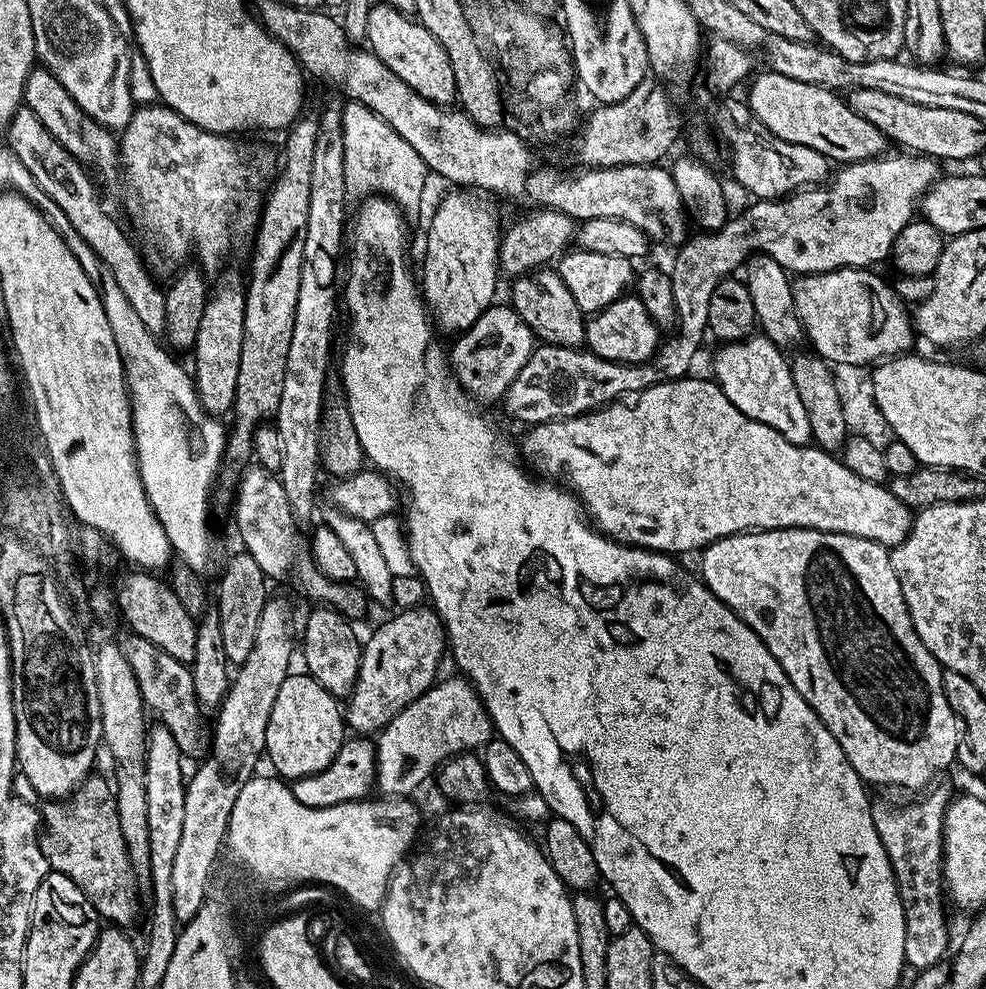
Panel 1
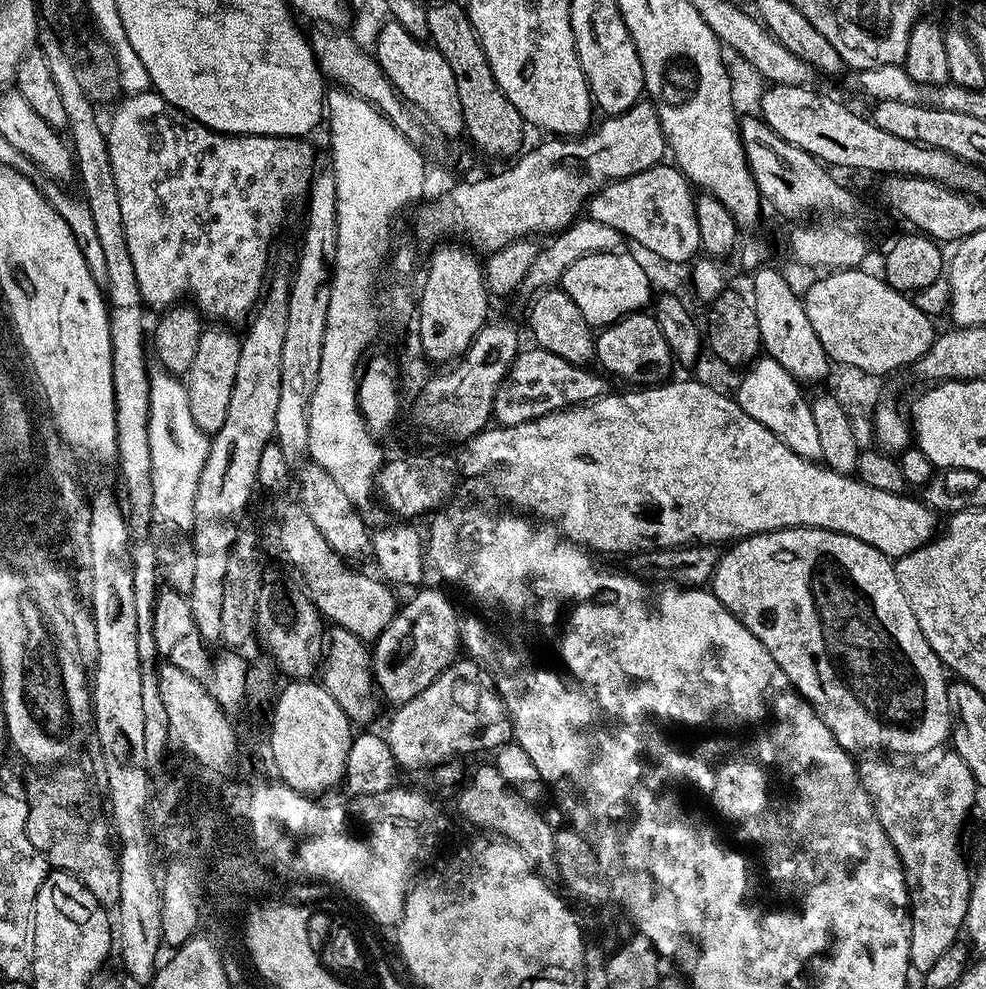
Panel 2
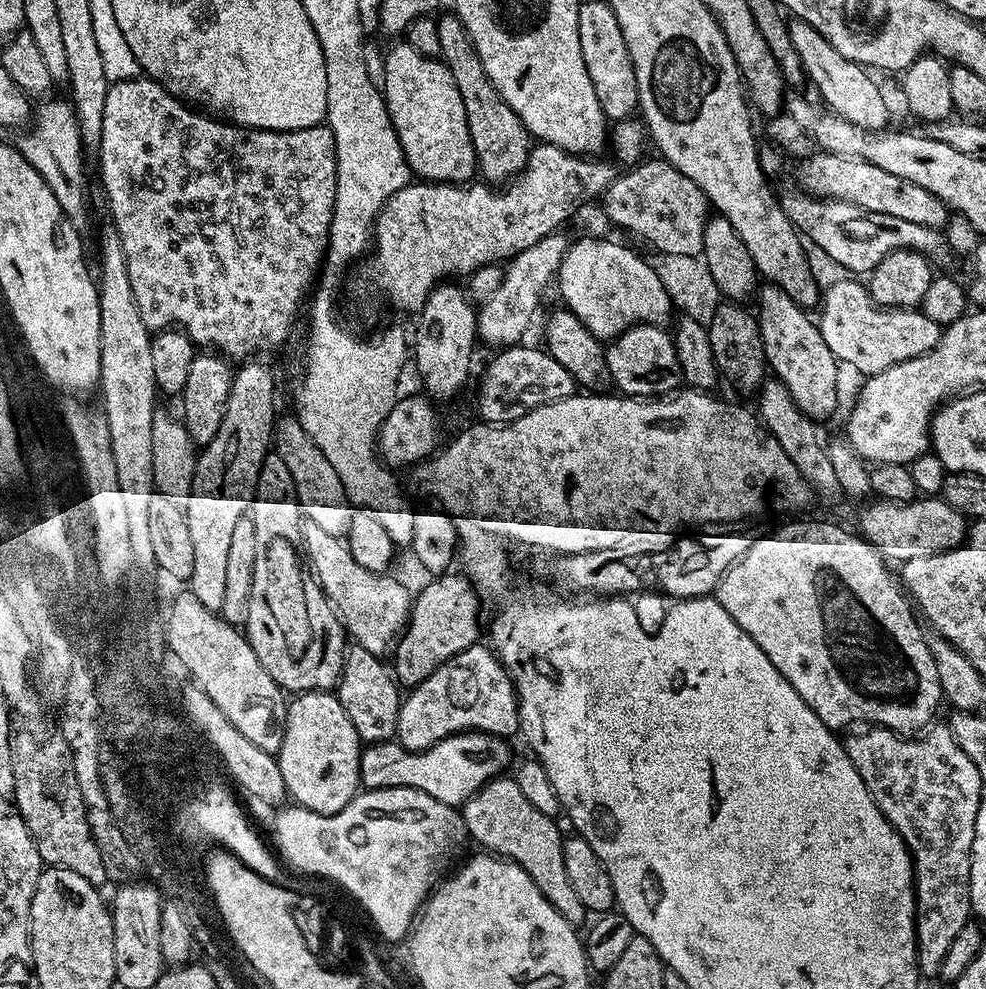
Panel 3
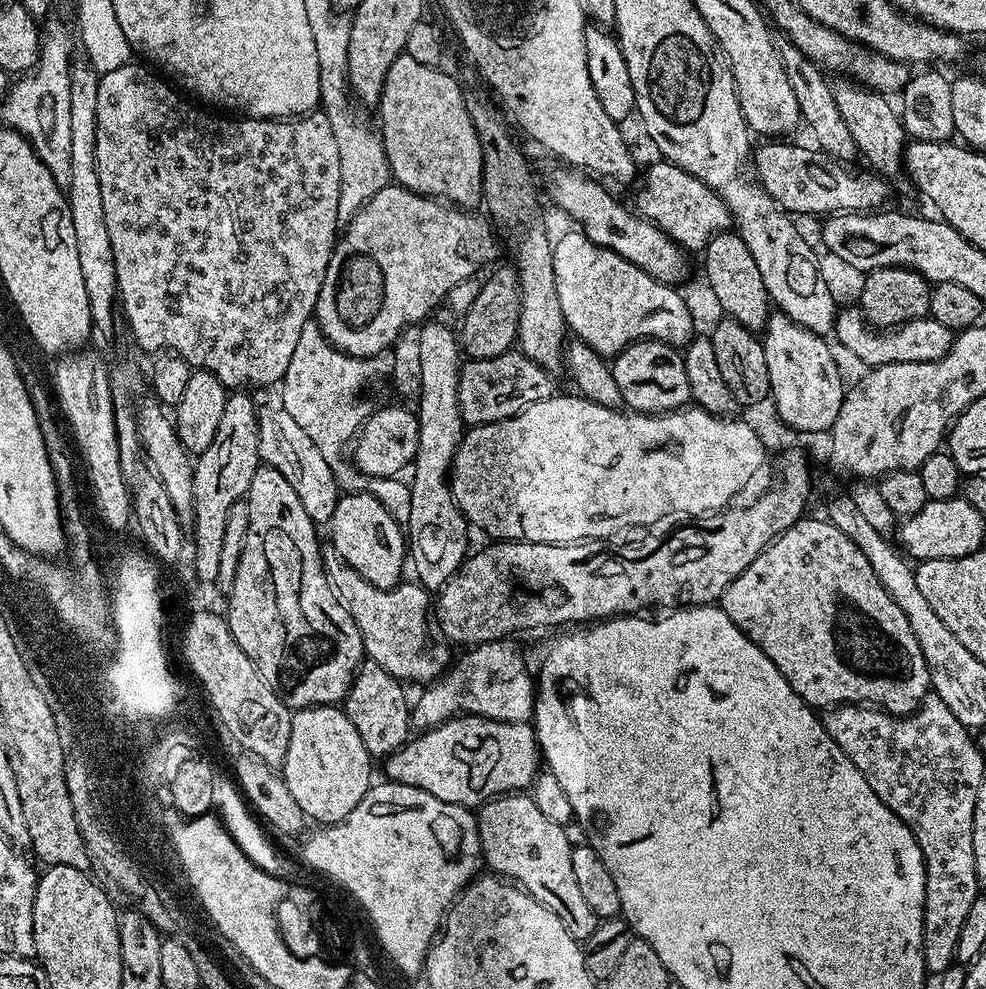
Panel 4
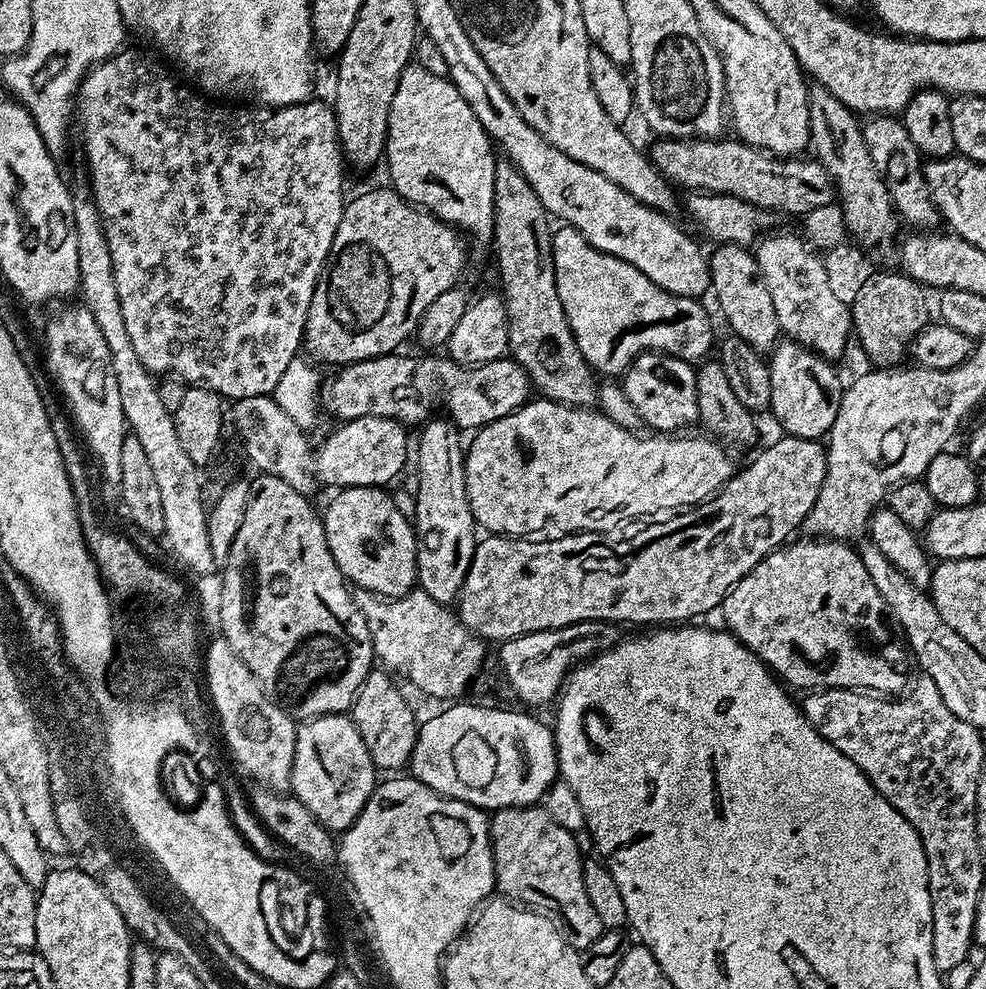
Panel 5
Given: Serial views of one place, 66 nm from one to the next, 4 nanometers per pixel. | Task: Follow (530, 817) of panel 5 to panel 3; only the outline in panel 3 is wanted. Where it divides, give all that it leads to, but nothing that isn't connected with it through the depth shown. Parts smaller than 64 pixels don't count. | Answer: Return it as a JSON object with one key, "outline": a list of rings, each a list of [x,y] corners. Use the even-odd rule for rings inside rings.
{"outline":[[[508,774],[497,775],[489,784],[483,784],[479,790],[462,805],[464,817],[464,829],[468,831],[473,841],[481,844],[481,849],[497,856],[503,856],[505,860],[512,860],[542,890],[544,897],[574,926],[580,926],[586,917],[586,909],[582,906],[578,894],[574,892],[570,884],[569,875],[566,874],[563,862],[563,846],[565,837],[560,835],[559,828],[553,817],[542,814],[522,794],[515,778]]]}

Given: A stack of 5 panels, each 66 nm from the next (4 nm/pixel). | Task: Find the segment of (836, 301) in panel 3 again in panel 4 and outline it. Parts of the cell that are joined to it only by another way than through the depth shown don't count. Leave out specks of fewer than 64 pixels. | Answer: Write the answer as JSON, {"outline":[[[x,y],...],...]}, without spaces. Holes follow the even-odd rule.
{"outline":[[[841,307],[836,313],[834,336],[848,352],[853,352],[864,366],[893,364],[894,362],[934,362],[945,356],[954,339],[953,329],[942,326],[942,322],[931,318],[911,320],[891,330],[877,330],[864,319],[859,307]]]}

